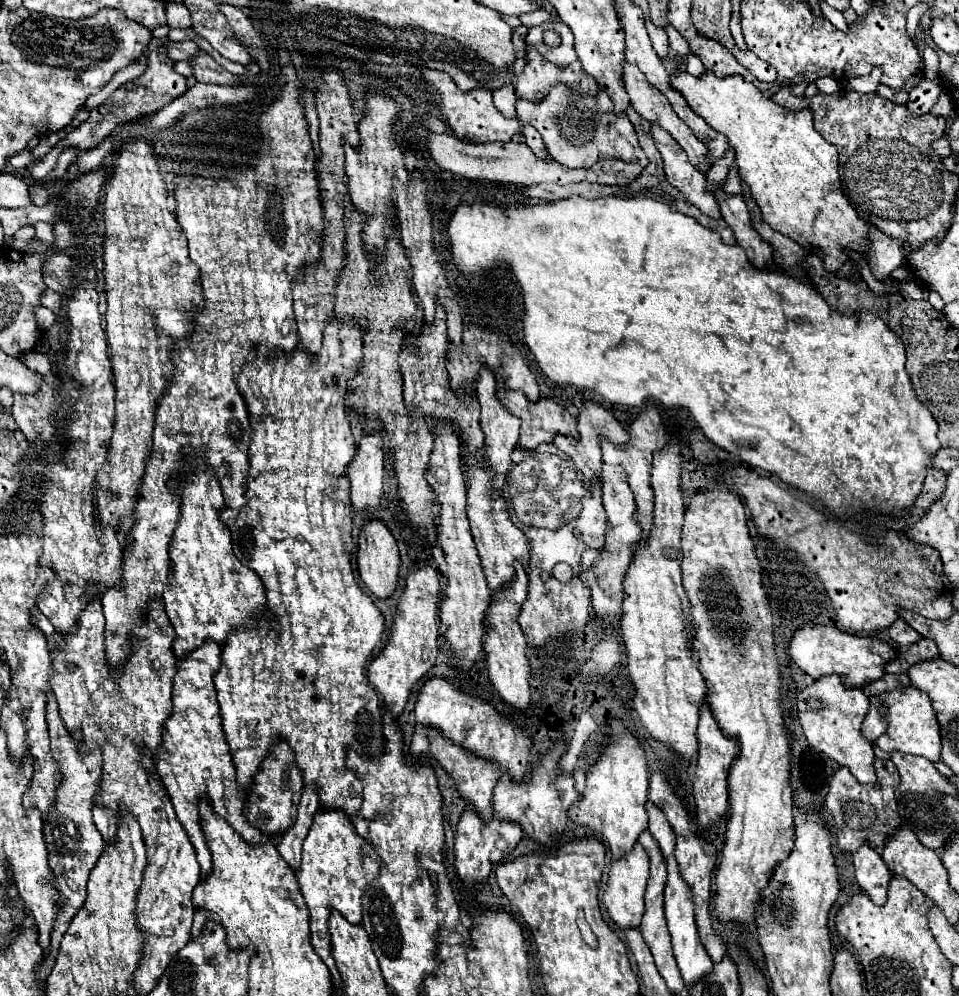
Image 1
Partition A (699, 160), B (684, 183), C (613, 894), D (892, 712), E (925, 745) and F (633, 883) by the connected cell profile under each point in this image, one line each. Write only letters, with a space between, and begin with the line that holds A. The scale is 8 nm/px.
A
B
C F
D E

